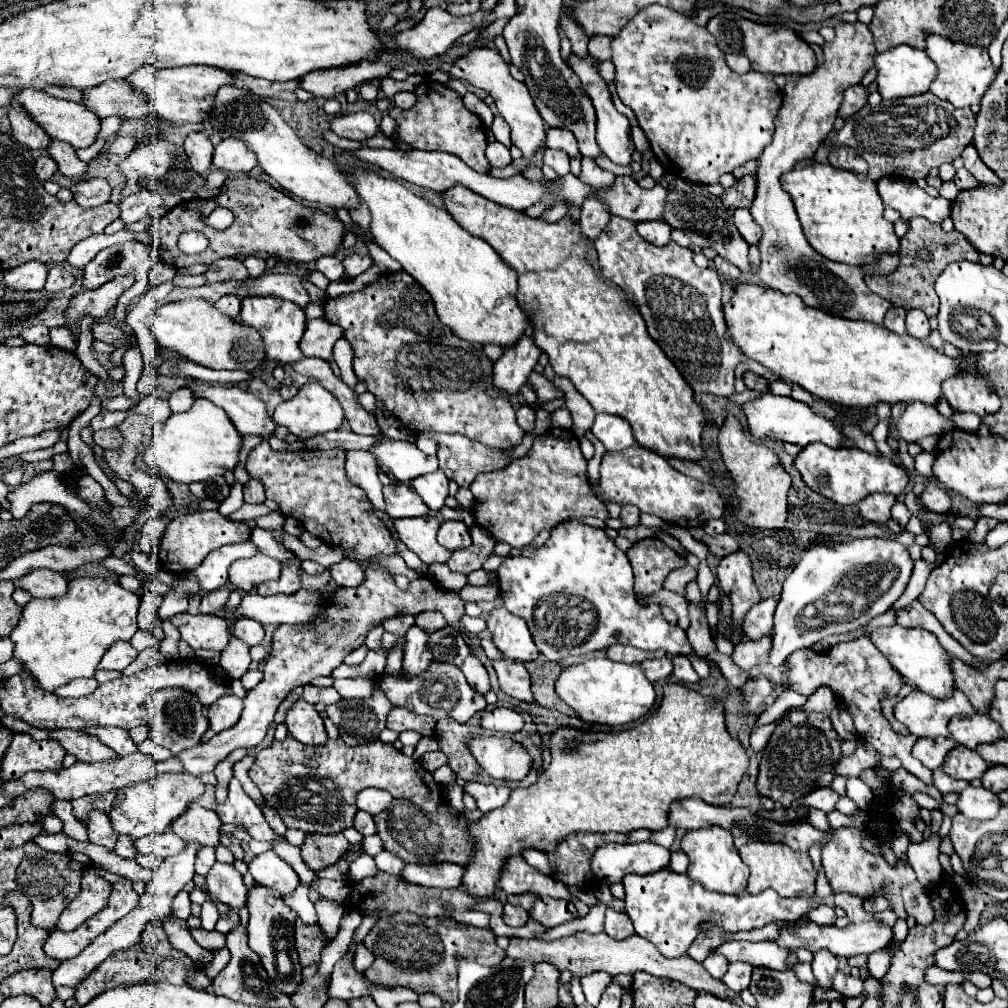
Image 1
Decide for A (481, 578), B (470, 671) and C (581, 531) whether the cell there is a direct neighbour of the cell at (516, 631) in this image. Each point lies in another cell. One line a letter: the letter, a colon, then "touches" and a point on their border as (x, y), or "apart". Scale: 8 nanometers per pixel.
A: apart
B: apart
C: touches (525, 623)

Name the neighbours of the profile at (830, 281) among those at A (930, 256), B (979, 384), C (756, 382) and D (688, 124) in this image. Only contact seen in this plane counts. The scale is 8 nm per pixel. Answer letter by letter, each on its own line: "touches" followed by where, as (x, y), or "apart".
A: touches (874, 291)
B: touches (824, 311)
C: apart
D: touches (774, 125)

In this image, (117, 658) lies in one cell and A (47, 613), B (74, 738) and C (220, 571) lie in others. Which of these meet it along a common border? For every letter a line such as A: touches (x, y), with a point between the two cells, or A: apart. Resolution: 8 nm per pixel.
A: touches (109, 647)
B: apart
C: apart

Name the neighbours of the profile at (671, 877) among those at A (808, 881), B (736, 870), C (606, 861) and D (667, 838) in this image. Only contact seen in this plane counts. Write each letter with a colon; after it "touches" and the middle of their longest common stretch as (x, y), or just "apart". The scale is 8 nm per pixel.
A: touches (779, 894)
B: touches (710, 889)
C: touches (644, 873)
D: apart

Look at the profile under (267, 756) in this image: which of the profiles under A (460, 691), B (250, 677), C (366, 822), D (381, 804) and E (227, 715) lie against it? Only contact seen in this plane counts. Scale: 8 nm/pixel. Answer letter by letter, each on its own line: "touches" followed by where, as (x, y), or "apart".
A: apart
B: apart
C: touches (353, 818)
D: touches (370, 787)
E: apart

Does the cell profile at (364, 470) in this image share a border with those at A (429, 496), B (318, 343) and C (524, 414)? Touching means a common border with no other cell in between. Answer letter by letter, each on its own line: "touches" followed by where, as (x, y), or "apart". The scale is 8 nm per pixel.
A: apart
B: apart
C: apart

